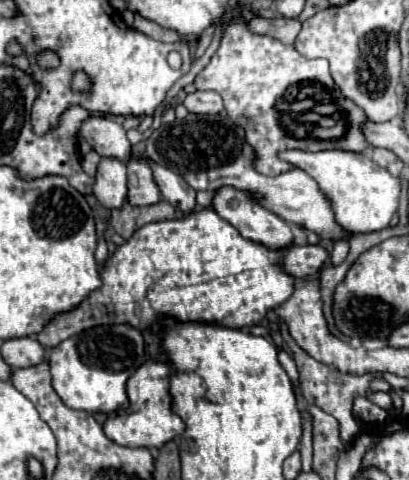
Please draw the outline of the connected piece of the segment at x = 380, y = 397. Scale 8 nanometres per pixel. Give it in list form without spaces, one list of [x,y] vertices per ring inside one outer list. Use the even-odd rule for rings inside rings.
[[[368,392],[366,396],[368,396],[370,402],[378,404],[378,406],[384,408],[384,410],[390,410],[390,408],[392,408],[392,398],[390,398],[388,392]]]

